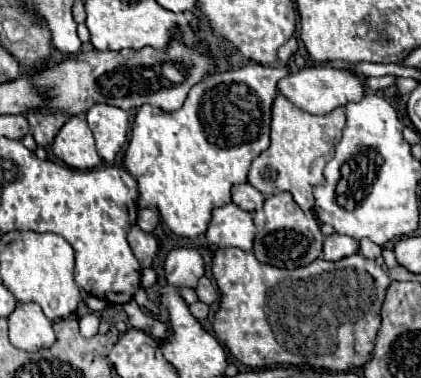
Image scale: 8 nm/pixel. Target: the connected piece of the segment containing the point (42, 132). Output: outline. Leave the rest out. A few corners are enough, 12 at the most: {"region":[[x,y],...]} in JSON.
{"region":[[30,109],[26,119],[40,147],[48,147],[70,115]]}

